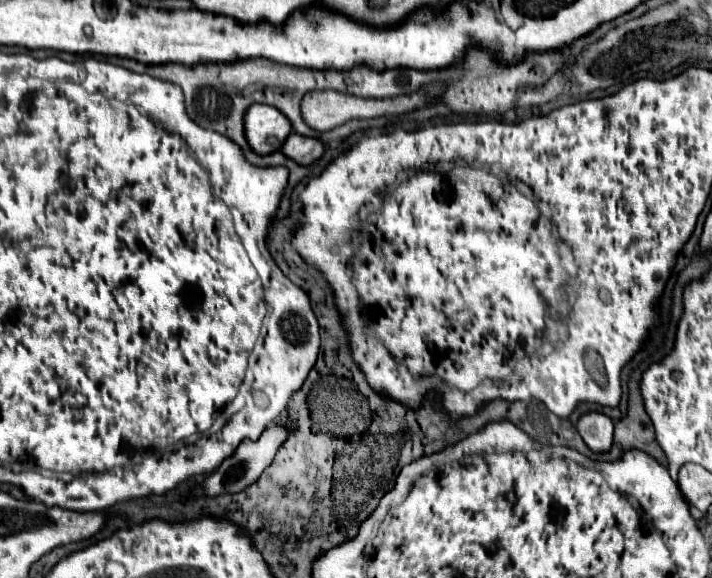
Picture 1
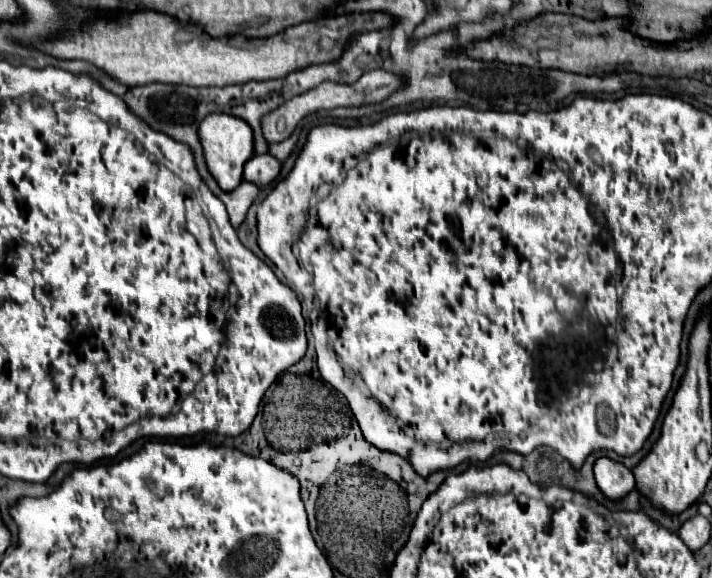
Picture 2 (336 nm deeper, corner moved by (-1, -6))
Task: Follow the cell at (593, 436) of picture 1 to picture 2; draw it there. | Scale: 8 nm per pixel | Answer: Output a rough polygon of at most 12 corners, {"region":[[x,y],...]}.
{"region":[[596,460],[594,478],[608,500],[634,490],[634,476],[624,464]]}

